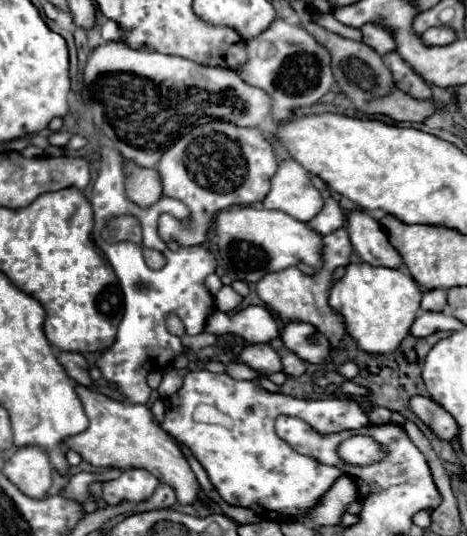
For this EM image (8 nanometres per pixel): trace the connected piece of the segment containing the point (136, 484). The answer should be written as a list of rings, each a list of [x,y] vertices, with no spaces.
[[[125,469],[119,479],[103,483],[103,501],[107,505],[117,505],[121,501],[145,501],[153,495],[159,485],[157,477],[147,469]]]

